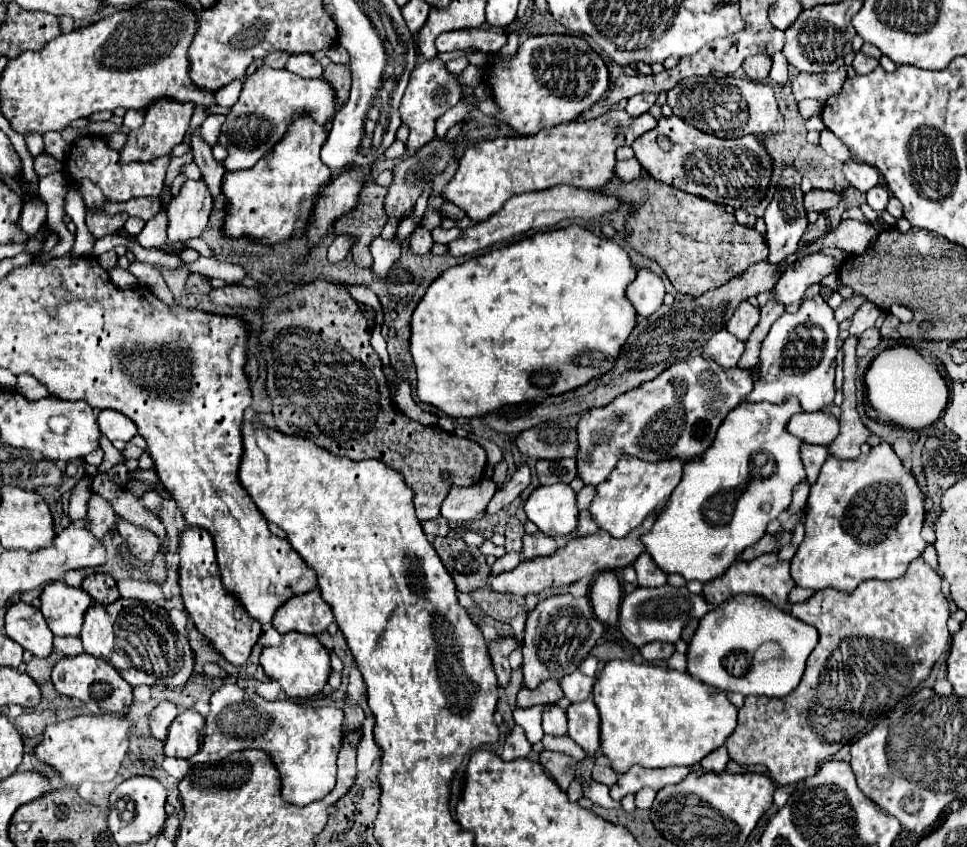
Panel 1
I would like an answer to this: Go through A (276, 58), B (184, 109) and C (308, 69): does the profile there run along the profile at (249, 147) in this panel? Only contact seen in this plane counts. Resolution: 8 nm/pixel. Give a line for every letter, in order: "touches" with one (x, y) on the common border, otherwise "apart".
A: touches (273, 67)
B: apart
C: touches (301, 76)

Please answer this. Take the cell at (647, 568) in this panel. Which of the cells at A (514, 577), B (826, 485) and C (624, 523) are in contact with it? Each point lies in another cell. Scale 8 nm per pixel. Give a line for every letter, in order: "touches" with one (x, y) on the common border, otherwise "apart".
A: touches (637, 557)
B: apart
C: apart

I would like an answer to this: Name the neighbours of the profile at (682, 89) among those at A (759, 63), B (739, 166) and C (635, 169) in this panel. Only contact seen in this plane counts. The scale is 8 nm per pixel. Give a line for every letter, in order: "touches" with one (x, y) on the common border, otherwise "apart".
A: touches (756, 80)
B: touches (711, 133)
C: apart

